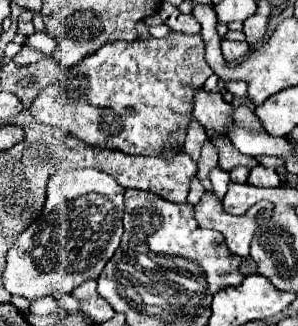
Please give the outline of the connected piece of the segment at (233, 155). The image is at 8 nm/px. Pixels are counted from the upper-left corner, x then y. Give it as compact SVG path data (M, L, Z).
M223 135L211 137L211 143L213 143L213 147L217 149L217 155L219 155L219 167L225 169L225 171L231 171L231 169L235 169L235 167L239 167L239 165L245 165L245 167L253 169L253 167L259 163L257 159L239 153L239 151L231 145L231 141L229 141L227 137L223 137Z

